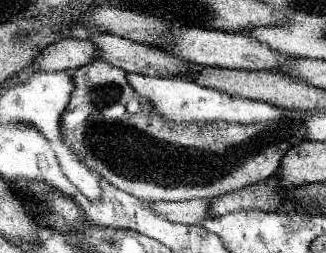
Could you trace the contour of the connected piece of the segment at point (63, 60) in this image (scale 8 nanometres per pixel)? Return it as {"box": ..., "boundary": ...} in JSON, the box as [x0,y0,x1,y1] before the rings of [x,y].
{"box":[34,39,98,71],"boundary":[[[62,39],[46,47],[46,53],[34,63],[34,71],[76,71],[98,57],[98,49],[90,39]]]}

